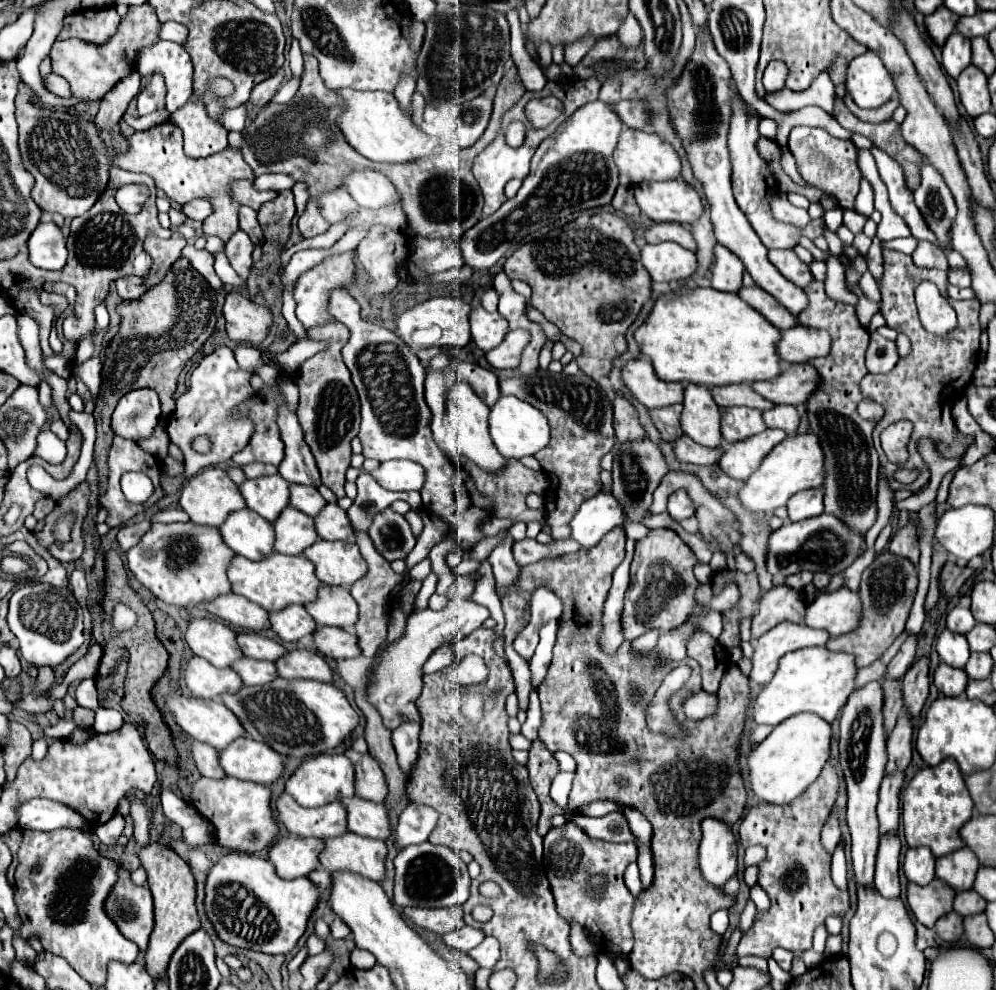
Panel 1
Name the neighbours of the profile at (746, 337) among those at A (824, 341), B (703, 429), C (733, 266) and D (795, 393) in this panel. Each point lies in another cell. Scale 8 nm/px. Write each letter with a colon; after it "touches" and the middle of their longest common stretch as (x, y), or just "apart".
A: touches (777, 350)
B: touches (698, 384)
C: touches (723, 290)
D: touches (768, 379)

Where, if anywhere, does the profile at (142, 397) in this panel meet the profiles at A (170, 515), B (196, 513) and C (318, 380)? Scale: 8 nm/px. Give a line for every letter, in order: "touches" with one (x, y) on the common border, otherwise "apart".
A: apart
B: apart
C: apart

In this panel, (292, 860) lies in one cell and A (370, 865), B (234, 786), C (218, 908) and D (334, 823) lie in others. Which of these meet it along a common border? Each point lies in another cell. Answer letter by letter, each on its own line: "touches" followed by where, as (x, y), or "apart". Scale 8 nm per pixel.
A: touches (321, 852)
B: touches (273, 843)
C: touches (281, 876)
D: touches (306, 837)

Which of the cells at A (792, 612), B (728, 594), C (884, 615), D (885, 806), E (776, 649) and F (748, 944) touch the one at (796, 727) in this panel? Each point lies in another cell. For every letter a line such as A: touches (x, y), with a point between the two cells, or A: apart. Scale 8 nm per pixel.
A: apart
B: apart
C: apart
D: apart
E: apart
F: touches (801, 792)

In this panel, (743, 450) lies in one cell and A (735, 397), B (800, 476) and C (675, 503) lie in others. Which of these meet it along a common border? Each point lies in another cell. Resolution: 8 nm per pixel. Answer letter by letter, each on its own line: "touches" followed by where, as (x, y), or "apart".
A: apart
B: touches (764, 458)
C: apart

